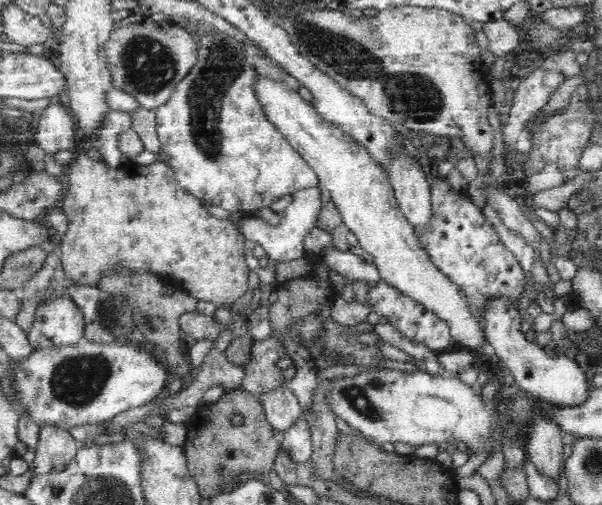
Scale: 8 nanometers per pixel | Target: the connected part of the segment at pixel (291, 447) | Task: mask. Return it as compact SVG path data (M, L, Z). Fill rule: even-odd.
M302 418L282 436L283 451L291 456L293 463L308 463L313 455L308 423Z

